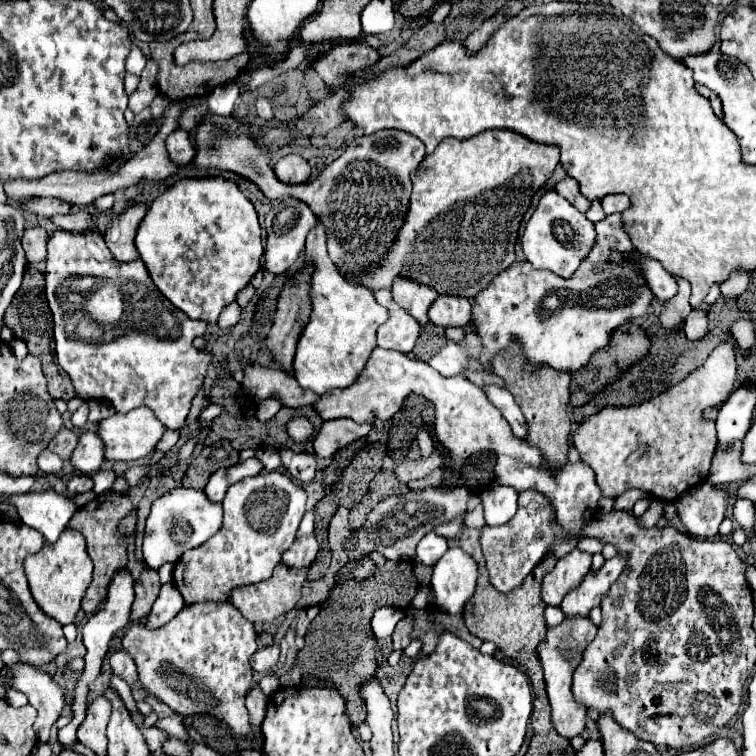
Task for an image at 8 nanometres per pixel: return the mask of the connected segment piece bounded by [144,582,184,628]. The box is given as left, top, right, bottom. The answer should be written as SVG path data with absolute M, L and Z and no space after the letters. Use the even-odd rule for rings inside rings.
M172 582L162 584L160 594L158 594L158 598L156 598L150 614L144 620L144 626L146 628L164 626L172 616L176 616L180 612L182 606L184 606L184 600L182 600L178 588Z

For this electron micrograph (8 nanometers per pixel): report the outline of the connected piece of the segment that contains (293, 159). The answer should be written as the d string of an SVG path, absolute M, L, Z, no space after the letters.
M290 154L276 162L274 172L284 184L304 184L310 178L310 164L302 156Z

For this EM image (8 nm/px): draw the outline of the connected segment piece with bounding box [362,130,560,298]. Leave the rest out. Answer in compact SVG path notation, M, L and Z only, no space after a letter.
M490 130L472 136L470 140L444 140L434 154L422 160L418 172L414 172L406 224L398 230L398 240L394 242L394 248L386 252L382 268L372 272L362 284L374 292L392 288L394 278L408 278L426 284L440 294L474 298L474 294L484 290L498 272L514 262L514 246L522 218L530 208L532 196L552 178L558 158L560 152L556 146L534 144L510 130Z

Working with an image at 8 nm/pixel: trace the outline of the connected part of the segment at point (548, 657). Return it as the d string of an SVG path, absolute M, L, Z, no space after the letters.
M590 618L564 620L560 626L548 628L546 640L538 648L542 668L544 668L546 692L548 692L549 703L552 706L552 724L558 730L558 734L564 738L578 736L586 726L586 708L582 704L578 704L572 696L572 674L578 668L582 654L584 654L586 646L594 640L596 632L598 632L598 628L592 624Z

